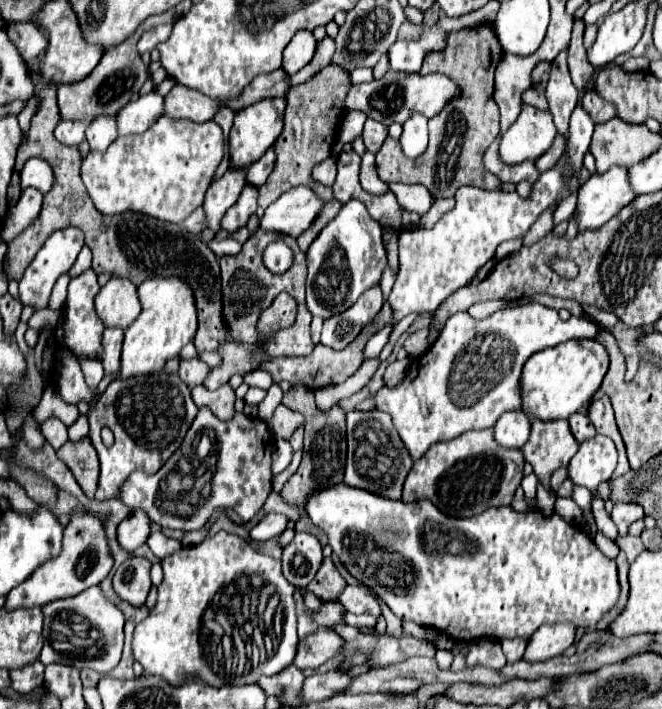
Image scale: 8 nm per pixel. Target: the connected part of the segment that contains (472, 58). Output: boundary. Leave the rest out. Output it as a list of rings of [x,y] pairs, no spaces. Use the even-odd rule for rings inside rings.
[[[491,24],[451,32],[443,52],[429,54],[423,62],[421,74],[445,74],[463,90],[459,98],[445,106],[445,110],[429,120],[429,148],[417,160],[399,156],[399,140],[387,136],[377,152],[377,174],[383,182],[423,184],[433,198],[453,198],[461,186],[477,186],[497,190],[499,180],[493,178],[481,164],[485,148],[499,134],[499,108],[493,100],[493,72],[503,56],[499,40]]]

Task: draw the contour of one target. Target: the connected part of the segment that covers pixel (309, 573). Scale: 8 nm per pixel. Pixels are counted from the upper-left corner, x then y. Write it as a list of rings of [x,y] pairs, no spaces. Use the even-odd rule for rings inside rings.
[[[295,534],[293,542],[283,550],[283,576],[295,588],[307,588],[321,566],[321,546],[311,534]]]

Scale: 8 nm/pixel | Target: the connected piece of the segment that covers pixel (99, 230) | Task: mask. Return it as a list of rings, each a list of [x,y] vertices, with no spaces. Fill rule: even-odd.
[[[31,76],[37,84],[37,96],[41,96],[41,108],[31,120],[29,138],[21,144],[17,152],[15,170],[21,172],[27,158],[43,158],[55,174],[53,188],[43,198],[43,208],[39,216],[13,240],[13,274],[7,274],[15,280],[21,280],[25,268],[31,264],[33,256],[39,252],[43,242],[61,228],[77,226],[85,232],[85,244],[93,252],[93,270],[99,272],[115,272],[121,278],[131,280],[135,286],[139,286],[149,276],[177,276],[183,278],[189,288],[195,294],[197,302],[197,314],[199,314],[199,330],[195,334],[195,346],[197,352],[205,350],[217,350],[225,334],[225,322],[221,318],[221,276],[219,276],[219,260],[209,250],[209,246],[195,234],[187,232],[181,224],[163,222],[145,214],[137,212],[125,212],[119,216],[103,216],[97,212],[97,208],[91,204],[85,186],[79,176],[81,168],[81,152],[75,146],[65,146],[61,142],[55,142],[53,130],[59,122],[59,108],[57,108],[57,86],[49,86],[41,76]]]

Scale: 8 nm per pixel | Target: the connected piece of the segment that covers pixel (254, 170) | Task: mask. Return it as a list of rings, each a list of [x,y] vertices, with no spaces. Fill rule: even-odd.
[[[269,148],[257,162],[253,162],[249,168],[247,168],[247,184],[253,184],[255,188],[259,188],[261,184],[265,184],[267,176],[271,174],[273,170],[273,148]]]

